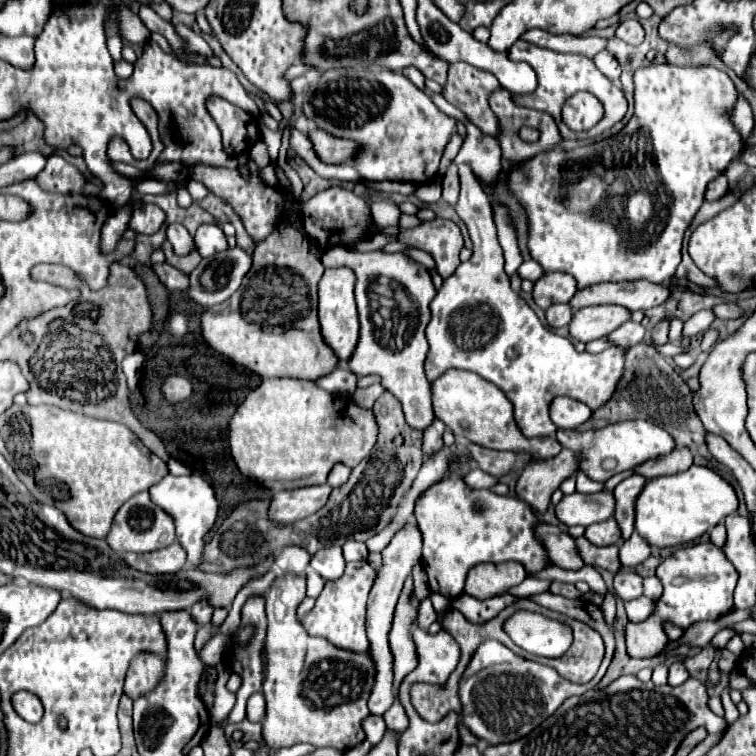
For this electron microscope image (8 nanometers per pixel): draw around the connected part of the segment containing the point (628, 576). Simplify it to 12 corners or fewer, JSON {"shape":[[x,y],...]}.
{"shape":[[631,570],[615,574],[615,592],[621,600],[643,594],[641,576]]}

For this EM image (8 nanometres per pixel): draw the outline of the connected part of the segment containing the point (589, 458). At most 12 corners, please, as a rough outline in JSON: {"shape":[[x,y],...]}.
{"shape":[[645,420],[556,439],[579,452],[579,470],[607,482],[675,442]]}

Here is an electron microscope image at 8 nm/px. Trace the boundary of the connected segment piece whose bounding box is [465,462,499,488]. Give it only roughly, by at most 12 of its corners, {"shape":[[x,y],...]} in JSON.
{"shape":[[477,462],[465,476],[471,488],[493,488],[499,482]]}

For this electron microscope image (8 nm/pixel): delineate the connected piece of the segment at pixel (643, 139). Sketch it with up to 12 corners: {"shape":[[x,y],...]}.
{"shape":[[713,66],[635,72],[607,140],[509,174],[577,286],[681,262],[741,152]]}

